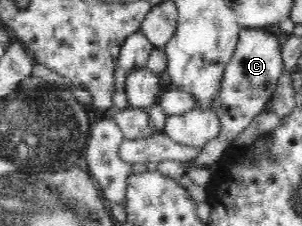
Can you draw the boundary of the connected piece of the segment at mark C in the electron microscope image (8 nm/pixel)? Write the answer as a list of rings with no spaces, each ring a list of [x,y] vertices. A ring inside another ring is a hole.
[[[241,29],[239,43],[236,44],[231,63],[225,69],[220,93],[212,106],[212,111],[220,117],[221,131],[214,140],[210,140],[201,148],[200,154],[194,160],[196,168],[205,168],[222,159],[233,139],[265,110],[266,103],[276,90],[276,83],[284,70],[281,53],[282,45],[274,34],[261,32],[260,29]]]

